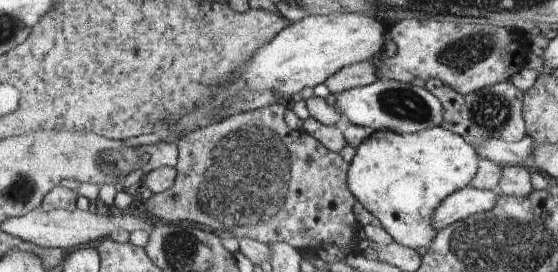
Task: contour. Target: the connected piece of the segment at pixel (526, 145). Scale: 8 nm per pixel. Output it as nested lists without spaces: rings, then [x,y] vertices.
[[[525,135],[519,142],[505,142],[501,139],[489,139],[476,144],[474,151],[481,159],[487,159],[496,163],[497,166],[523,166],[532,168],[532,140]]]

